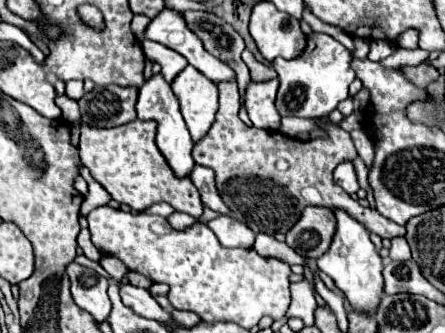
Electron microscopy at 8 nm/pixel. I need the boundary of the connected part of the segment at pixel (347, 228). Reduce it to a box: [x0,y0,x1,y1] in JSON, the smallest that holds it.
[315,208,383,314]

